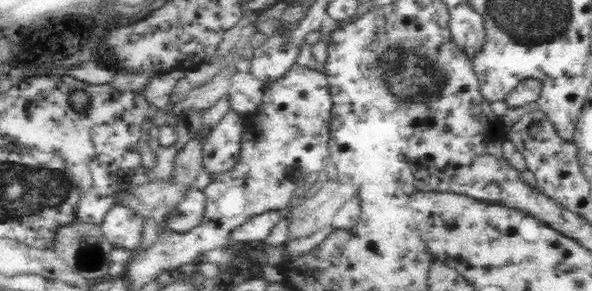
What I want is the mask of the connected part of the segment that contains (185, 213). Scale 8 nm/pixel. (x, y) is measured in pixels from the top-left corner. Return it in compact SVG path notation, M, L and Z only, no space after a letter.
M188 187L183 193L178 208L177 222L181 230L187 231L194 226L205 225L207 196L202 189Z

